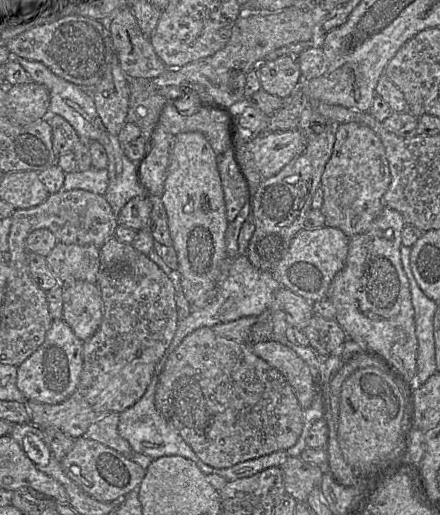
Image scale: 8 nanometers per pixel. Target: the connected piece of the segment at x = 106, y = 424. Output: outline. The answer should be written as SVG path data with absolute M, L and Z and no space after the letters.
M108 413L92 423L83 437L100 442L122 455L132 453L129 443L118 434L119 413Z

